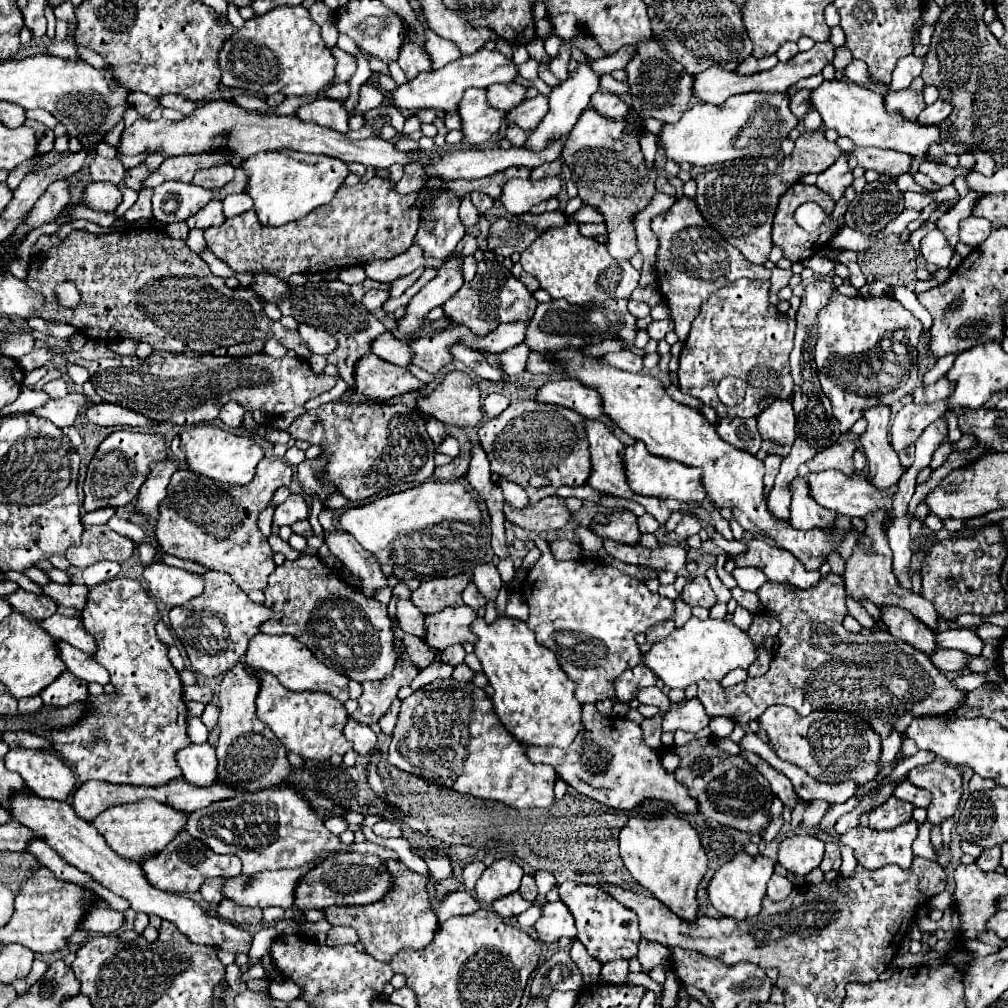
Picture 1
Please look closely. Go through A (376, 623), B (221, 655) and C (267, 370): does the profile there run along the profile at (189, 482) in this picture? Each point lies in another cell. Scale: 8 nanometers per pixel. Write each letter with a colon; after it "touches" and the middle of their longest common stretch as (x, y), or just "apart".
A: touches (268, 578)
B: touches (230, 577)
C: apart

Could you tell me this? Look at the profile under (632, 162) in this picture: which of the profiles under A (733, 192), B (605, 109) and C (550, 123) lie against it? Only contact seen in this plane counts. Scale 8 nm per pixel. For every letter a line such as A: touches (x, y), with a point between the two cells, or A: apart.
A: apart
B: touches (607, 117)
C: touches (576, 122)

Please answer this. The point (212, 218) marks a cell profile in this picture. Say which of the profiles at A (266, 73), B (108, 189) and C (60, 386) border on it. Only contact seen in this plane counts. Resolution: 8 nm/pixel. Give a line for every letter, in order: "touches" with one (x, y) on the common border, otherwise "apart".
A: apart
B: apart
C: apart

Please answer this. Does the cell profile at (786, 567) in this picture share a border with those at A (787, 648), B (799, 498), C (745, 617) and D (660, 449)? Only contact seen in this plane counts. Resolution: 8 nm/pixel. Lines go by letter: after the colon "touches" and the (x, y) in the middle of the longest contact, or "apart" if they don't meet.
A: touches (795, 585)
B: apart
C: apart
D: touches (788, 551)

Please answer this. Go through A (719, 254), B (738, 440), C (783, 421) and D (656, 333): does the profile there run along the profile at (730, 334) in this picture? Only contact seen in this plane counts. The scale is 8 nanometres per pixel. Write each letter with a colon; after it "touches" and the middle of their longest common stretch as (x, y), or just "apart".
A: touches (714, 293)
B: touches (737, 416)
C: touches (770, 402)
D: apart

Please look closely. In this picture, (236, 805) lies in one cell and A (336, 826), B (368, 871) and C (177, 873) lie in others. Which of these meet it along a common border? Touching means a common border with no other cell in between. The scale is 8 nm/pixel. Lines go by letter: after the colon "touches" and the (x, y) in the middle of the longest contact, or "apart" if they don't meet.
A: touches (328, 829)
B: touches (362, 852)
C: touches (214, 850)

